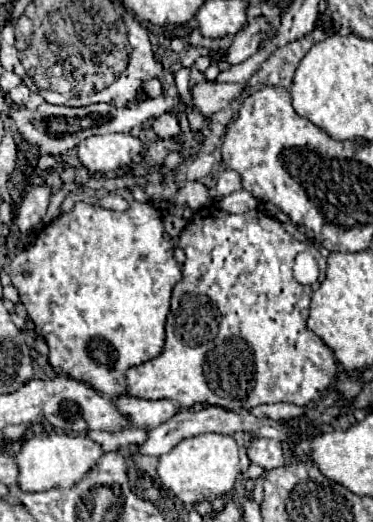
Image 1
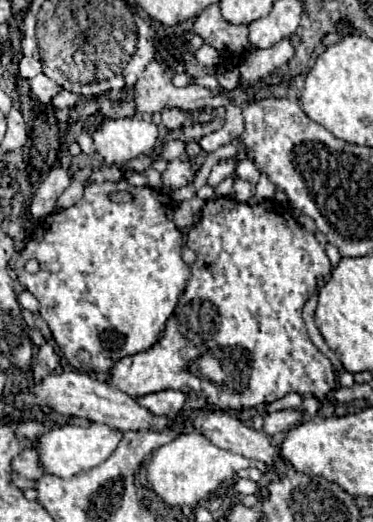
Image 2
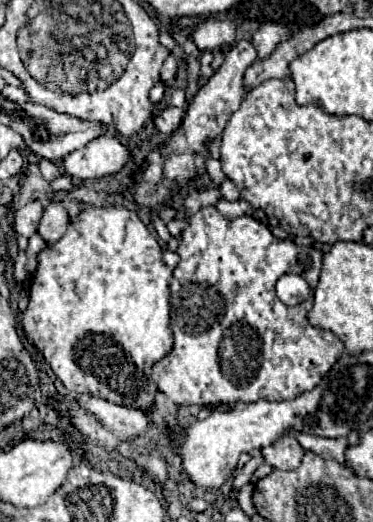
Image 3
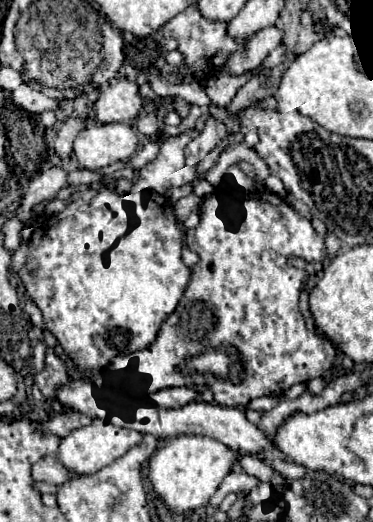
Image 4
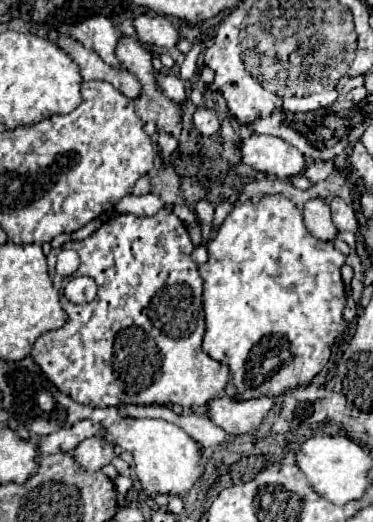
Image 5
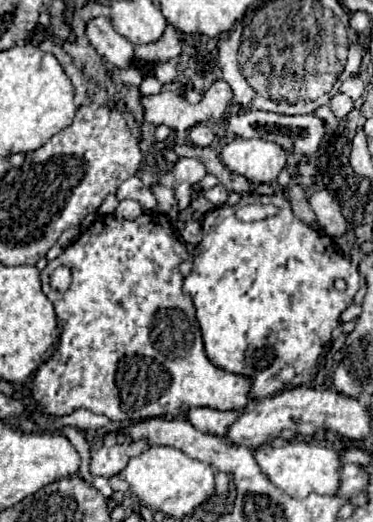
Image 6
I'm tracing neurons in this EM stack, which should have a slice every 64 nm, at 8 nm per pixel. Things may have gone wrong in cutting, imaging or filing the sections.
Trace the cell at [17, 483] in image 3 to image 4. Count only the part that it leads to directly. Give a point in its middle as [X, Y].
[90, 448]

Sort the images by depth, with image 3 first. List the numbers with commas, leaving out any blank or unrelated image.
3, 5, 1, 6, 2, 4

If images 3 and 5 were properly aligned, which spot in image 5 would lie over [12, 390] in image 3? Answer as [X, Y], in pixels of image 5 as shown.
[360, 390]

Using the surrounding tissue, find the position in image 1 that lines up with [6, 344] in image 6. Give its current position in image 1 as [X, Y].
[360, 334]

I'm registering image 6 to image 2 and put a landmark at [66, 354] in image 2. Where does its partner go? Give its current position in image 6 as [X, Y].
[305, 373]

